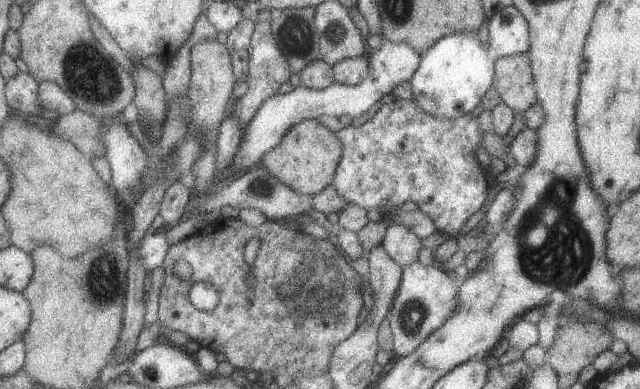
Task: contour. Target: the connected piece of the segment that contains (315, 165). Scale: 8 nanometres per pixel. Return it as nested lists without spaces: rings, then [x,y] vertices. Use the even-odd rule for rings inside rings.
[[[305,119],[284,136],[279,146],[264,154],[262,164],[300,195],[319,194],[333,184],[343,155],[340,138],[332,131],[318,120]]]

